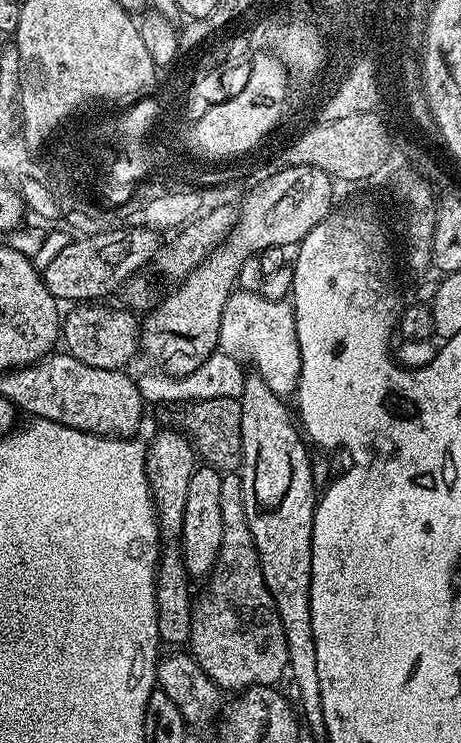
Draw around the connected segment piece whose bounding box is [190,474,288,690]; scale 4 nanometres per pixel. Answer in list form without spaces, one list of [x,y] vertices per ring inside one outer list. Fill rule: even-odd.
[[[228,474],[224,476],[222,482],[222,526],[224,527],[224,541],[222,542],[222,550],[220,551],[220,559],[217,560],[215,568],[212,569],[210,575],[207,577],[206,583],[208,583],[208,593],[204,596],[204,601],[199,601],[198,607],[193,611],[192,614],[192,639],[190,641],[190,655],[193,660],[198,662],[198,666],[203,670],[211,680],[213,680],[217,686],[217,689],[224,690],[224,688],[236,688],[235,690],[243,690],[245,688],[257,688],[258,686],[276,686],[281,682],[280,679],[285,679],[286,673],[288,672],[288,651],[286,650],[286,634],[282,630],[282,622],[278,618],[278,610],[274,606],[274,598],[270,598],[270,590],[266,590],[266,582],[262,578],[262,566],[260,565],[260,559],[258,558],[258,550],[254,546],[254,538],[250,534],[250,526],[246,522],[246,510],[244,509],[244,503],[242,502],[242,486],[240,485],[240,477],[236,474]]]

